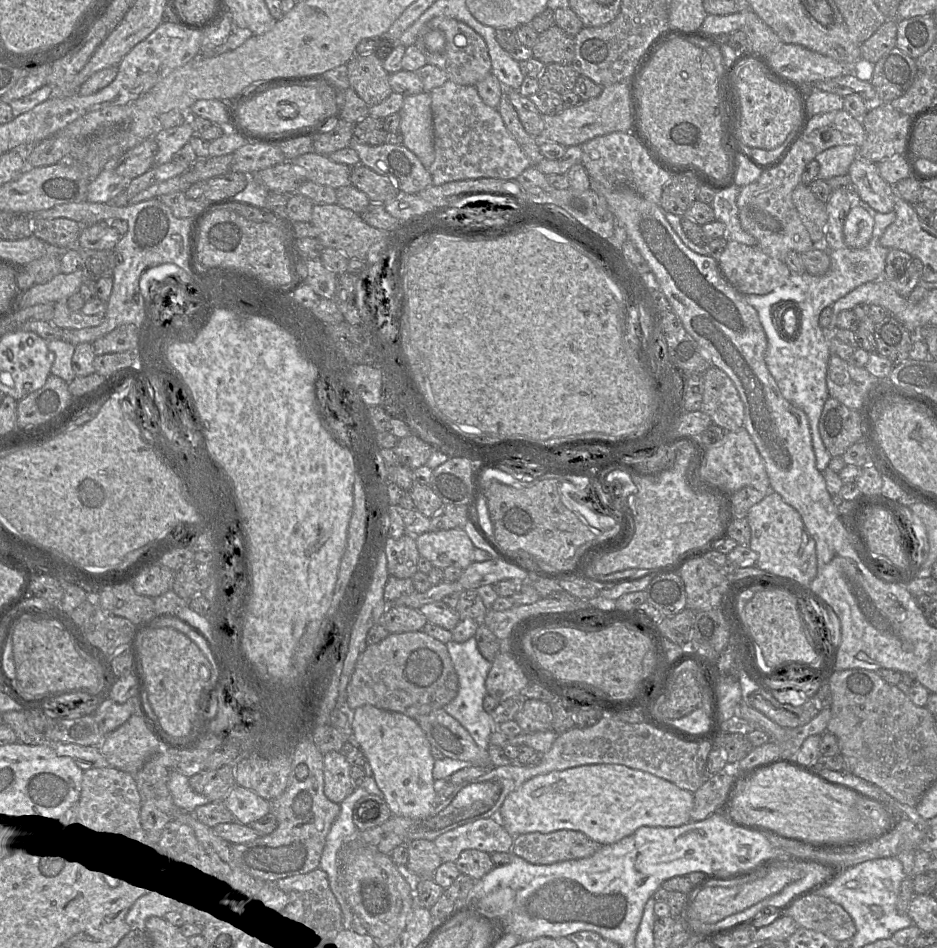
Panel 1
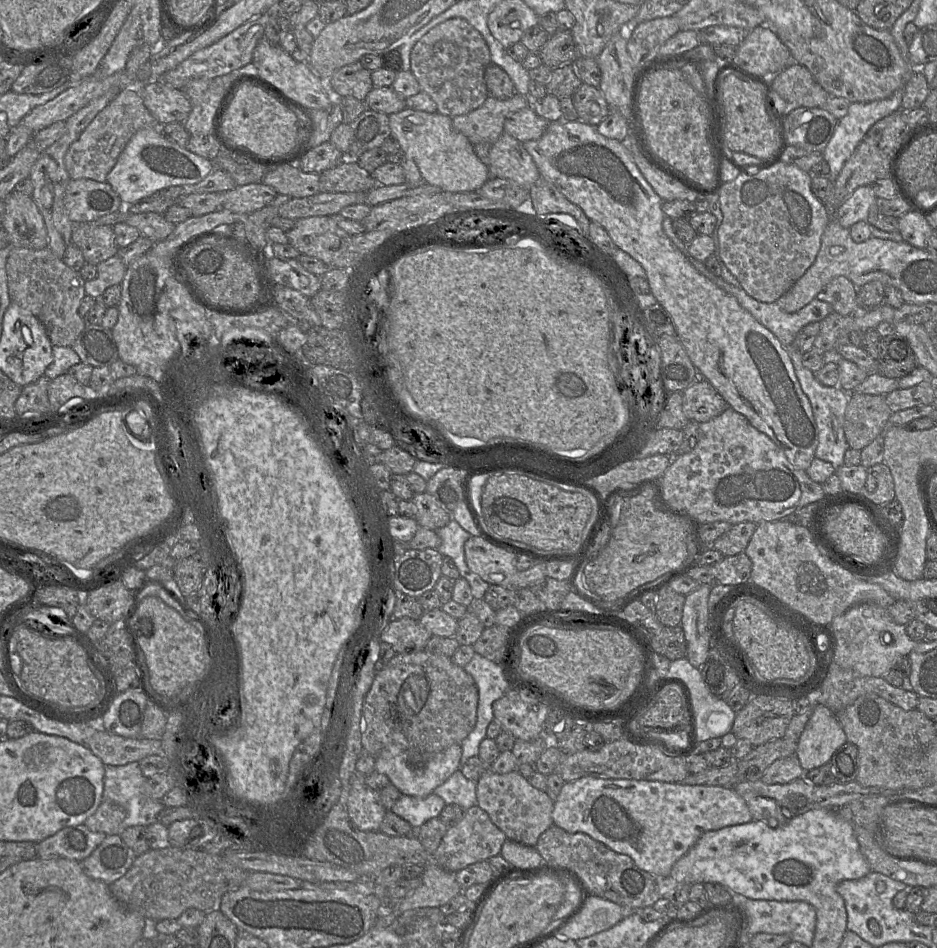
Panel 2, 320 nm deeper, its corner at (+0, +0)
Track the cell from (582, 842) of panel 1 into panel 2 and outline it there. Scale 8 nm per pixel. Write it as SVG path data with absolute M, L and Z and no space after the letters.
M556 825L542 833L535 846L545 862L575 871L589 895L612 901L625 910L653 906L661 898L658 876L641 870L631 857L620 854L584 833L568 833Z

